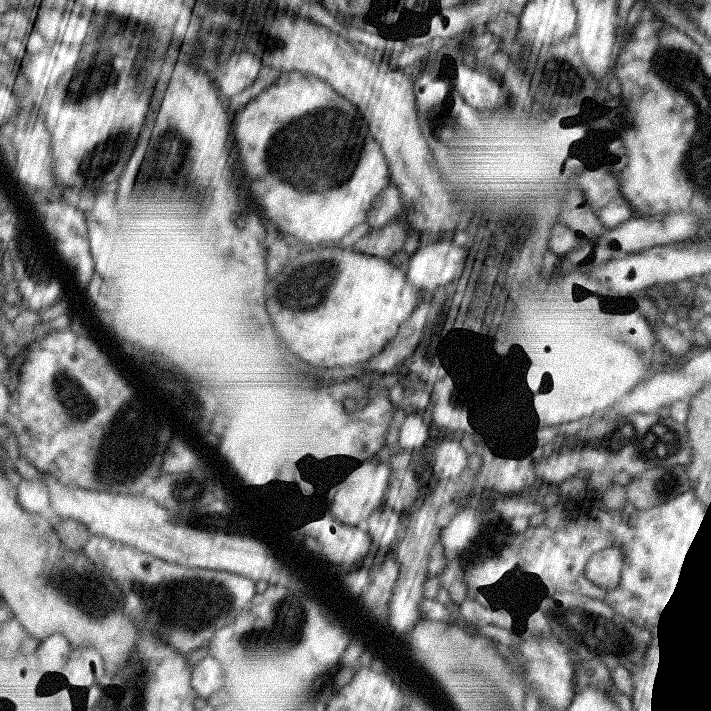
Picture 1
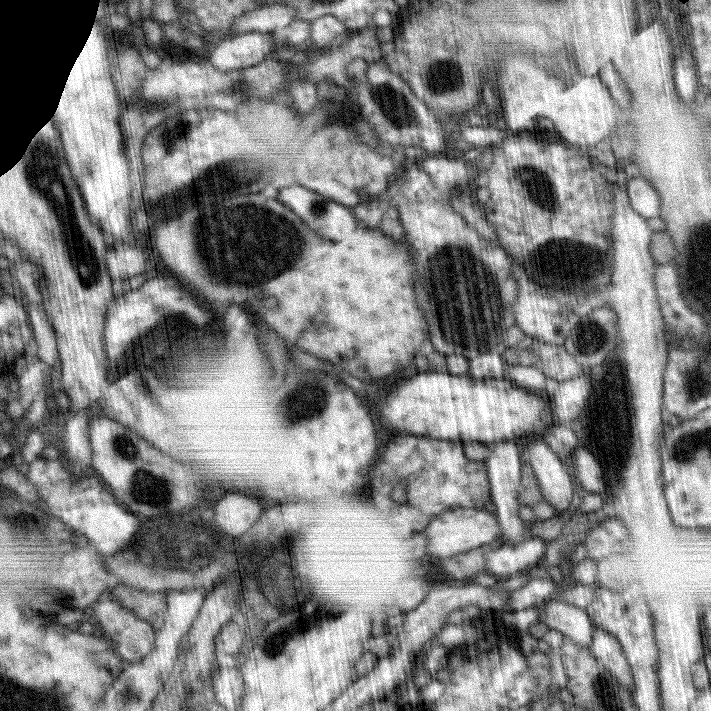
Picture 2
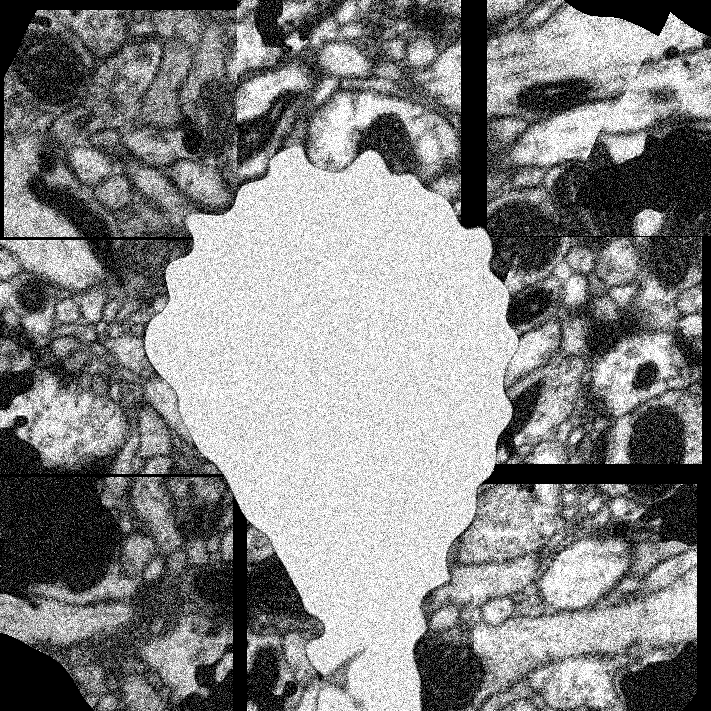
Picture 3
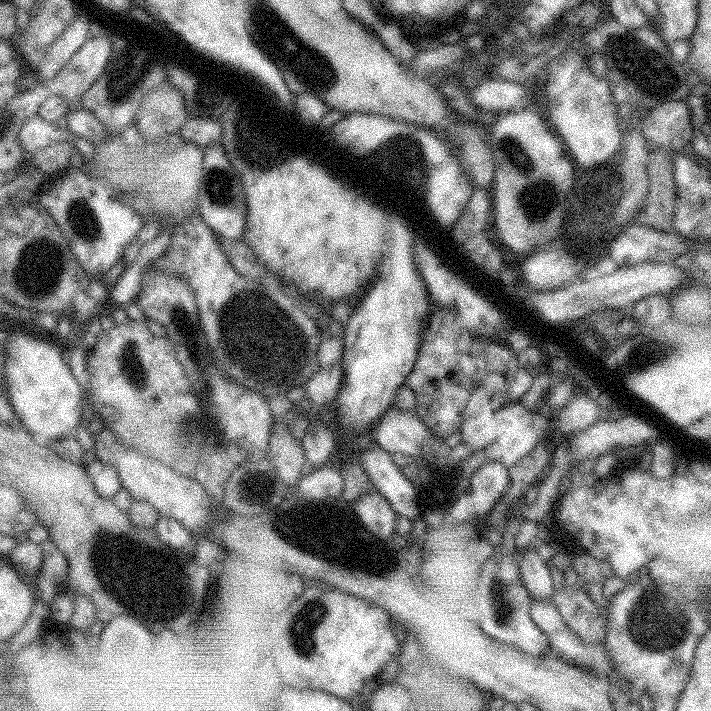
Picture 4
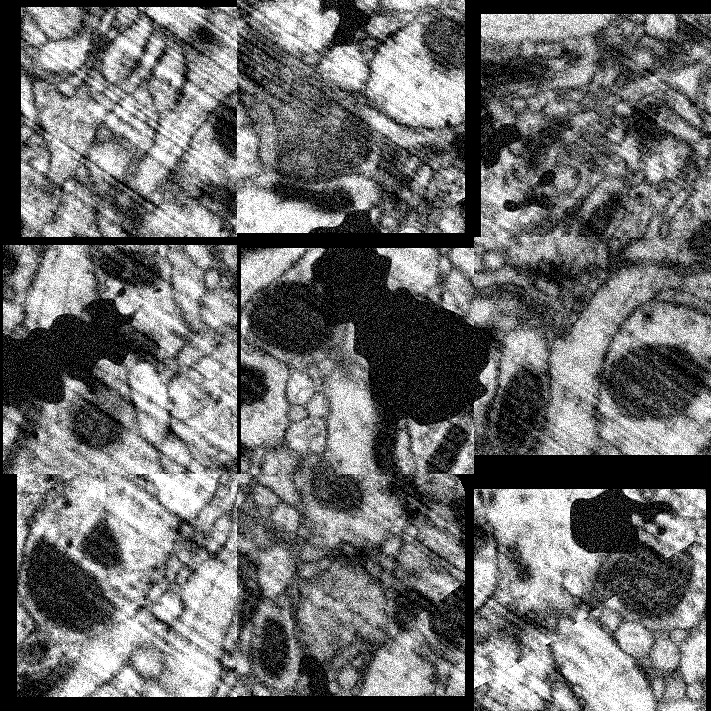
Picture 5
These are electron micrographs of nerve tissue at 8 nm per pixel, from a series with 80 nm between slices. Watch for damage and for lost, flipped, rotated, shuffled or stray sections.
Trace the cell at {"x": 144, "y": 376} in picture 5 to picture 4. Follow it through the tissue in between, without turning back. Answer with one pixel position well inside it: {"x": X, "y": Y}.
{"x": 220, "y": 200}

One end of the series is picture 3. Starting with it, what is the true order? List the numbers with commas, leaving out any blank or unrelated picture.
3, 4, 2, 1, 5

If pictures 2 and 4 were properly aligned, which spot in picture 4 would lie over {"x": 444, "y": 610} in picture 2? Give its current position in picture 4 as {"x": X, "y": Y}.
{"x": 578, "y": 458}

